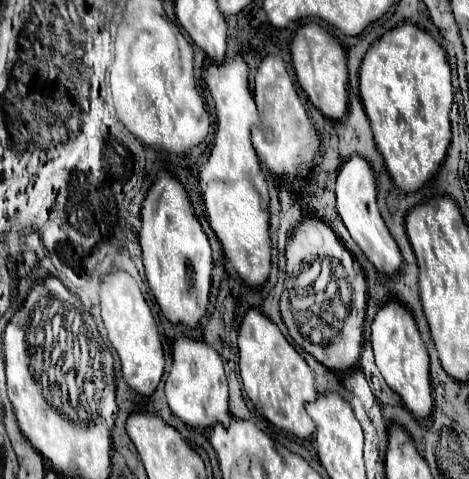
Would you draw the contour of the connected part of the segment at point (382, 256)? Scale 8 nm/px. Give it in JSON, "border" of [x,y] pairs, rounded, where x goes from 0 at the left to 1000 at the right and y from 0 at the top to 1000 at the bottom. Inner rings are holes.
{"border":[[[753,326],[731,338],[723,363],[719,363],[719,438],[723,451],[744,480],[748,497],[761,505],[761,514],[774,522],[783,543],[800,555],[808,572],[838,576],[855,564],[859,534],[851,526],[846,505],[838,501],[834,484],[825,480],[808,430],[804,430],[804,384],[800,384],[800,363],[787,351],[787,338],[774,334],[770,326]]]}

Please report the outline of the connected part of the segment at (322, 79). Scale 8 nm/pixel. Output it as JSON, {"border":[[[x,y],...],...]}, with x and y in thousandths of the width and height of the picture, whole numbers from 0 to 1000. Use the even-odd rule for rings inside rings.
{"border":[[[650,50],[633,63],[620,88],[620,125],[633,171],[659,200],[659,209],[672,217],[672,225],[701,251],[727,251],[744,225],[740,117],[731,96],[680,50]]]}

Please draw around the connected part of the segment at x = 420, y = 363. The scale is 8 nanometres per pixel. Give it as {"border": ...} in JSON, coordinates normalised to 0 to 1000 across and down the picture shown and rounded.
{"border":[[[846,630],[821,635],[791,681],[791,718],[800,739],[800,760],[825,797],[825,806],[855,827],[855,839],[893,881],[910,881],[923,856],[923,818],[915,785],[915,743],[906,718],[893,701],[885,668],[872,647],[855,643]]]}

